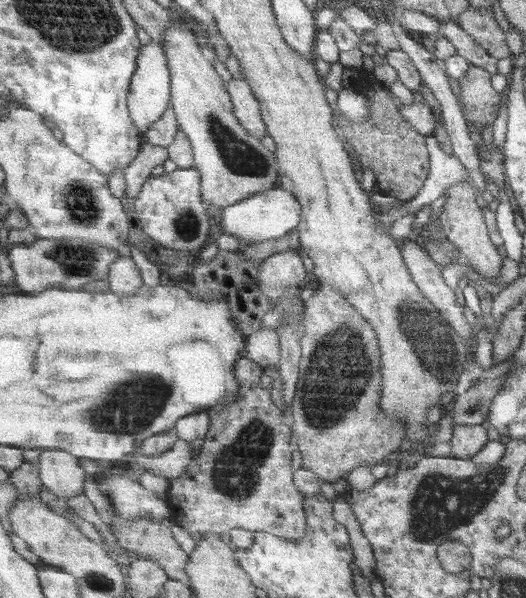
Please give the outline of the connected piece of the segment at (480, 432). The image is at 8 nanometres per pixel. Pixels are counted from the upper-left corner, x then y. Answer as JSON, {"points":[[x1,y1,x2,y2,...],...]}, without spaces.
{"points":[[487,424,455,426,449,441,451,445,450,455,453,458,471,460,488,441]]}

